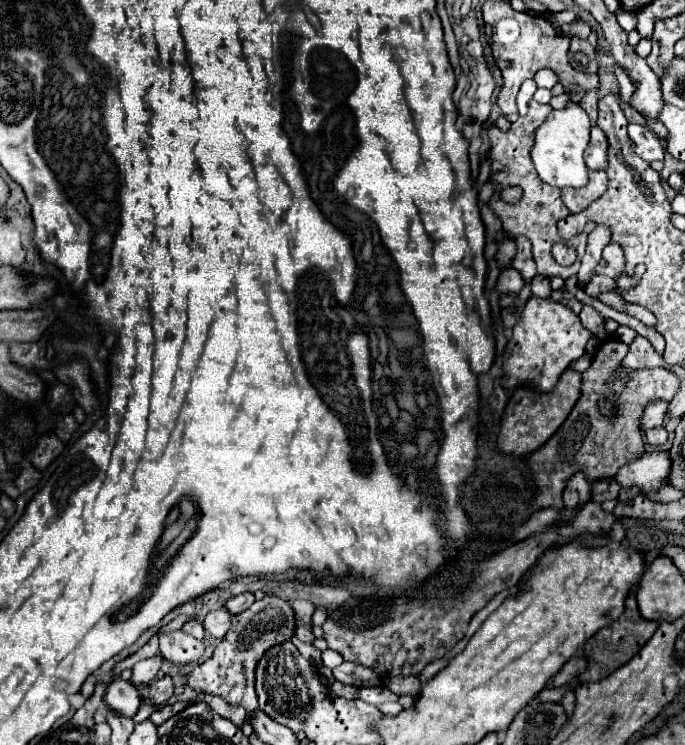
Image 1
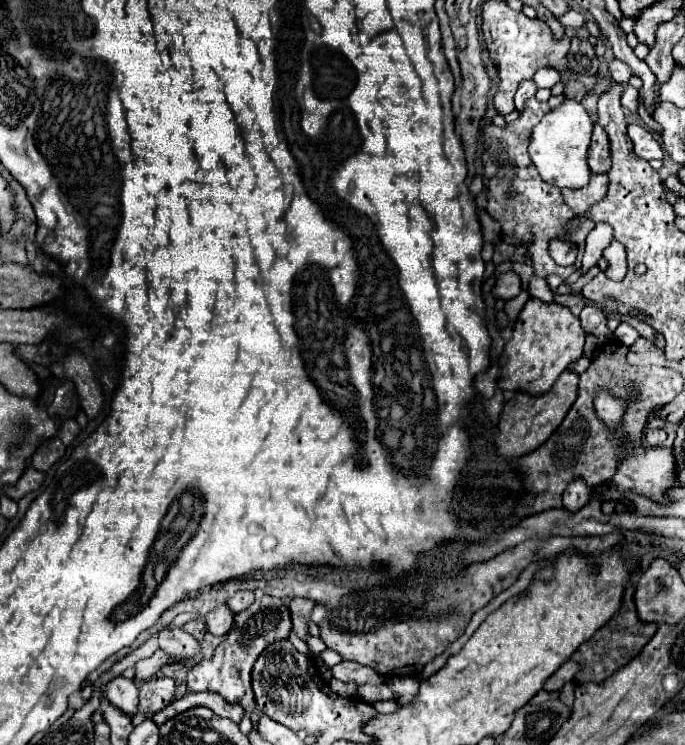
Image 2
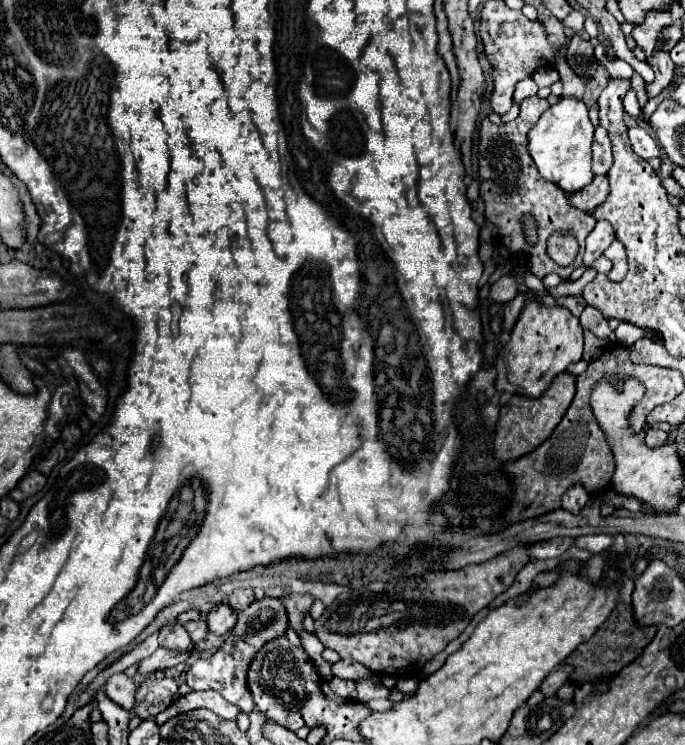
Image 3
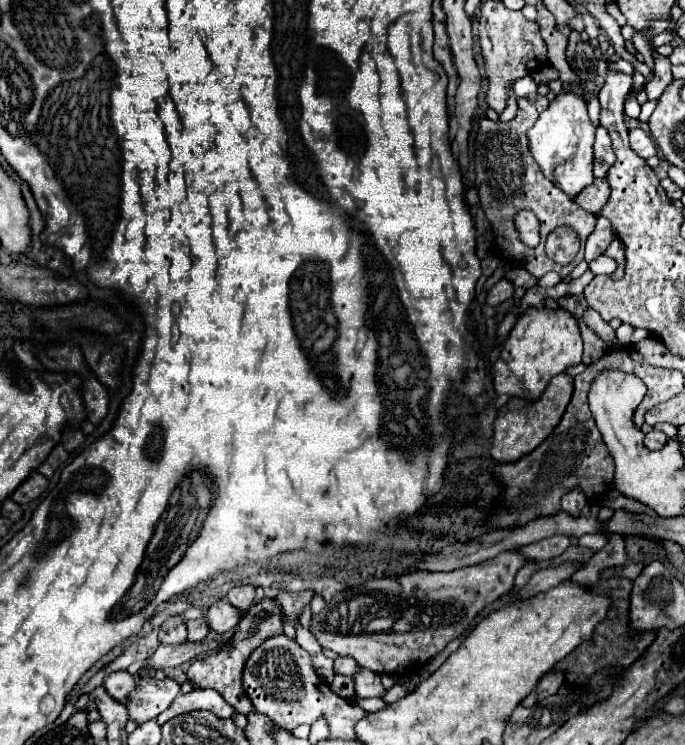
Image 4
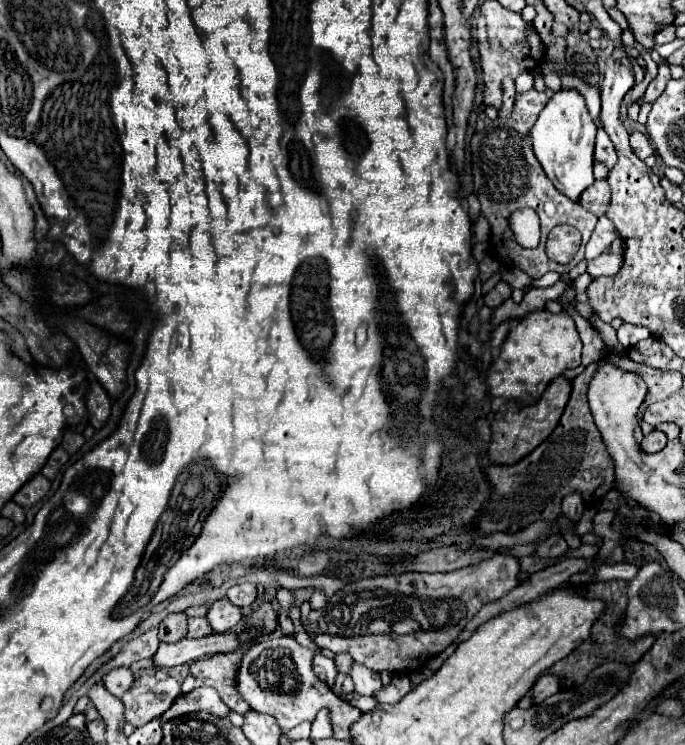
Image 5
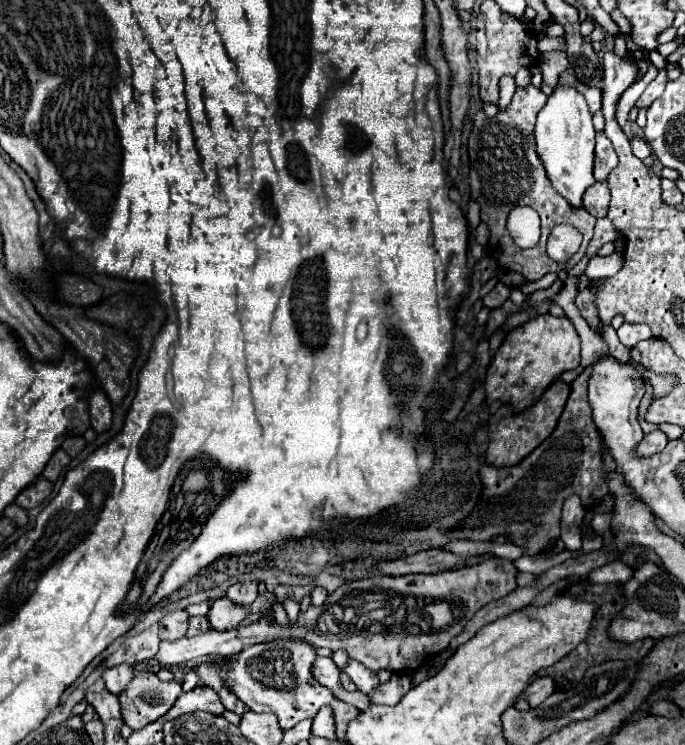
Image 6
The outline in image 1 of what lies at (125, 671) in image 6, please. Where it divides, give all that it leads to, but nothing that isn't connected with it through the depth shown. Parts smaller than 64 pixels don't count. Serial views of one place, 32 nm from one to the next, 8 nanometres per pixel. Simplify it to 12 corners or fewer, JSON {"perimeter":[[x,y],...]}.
{"perimeter":[[128,680],[108,684],[110,712],[134,718],[140,694]]}

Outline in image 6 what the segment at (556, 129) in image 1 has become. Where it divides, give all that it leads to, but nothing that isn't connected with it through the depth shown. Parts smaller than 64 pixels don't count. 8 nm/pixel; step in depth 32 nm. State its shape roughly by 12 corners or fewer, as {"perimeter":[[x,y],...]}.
{"perimeter":[[558,86],[538,114],[536,152],[558,194],[582,206],[592,114]]}

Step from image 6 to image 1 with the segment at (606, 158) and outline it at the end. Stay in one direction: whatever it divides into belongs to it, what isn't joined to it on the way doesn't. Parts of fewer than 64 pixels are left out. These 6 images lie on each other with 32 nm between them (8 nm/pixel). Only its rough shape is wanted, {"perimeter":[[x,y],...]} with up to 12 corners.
{"perimeter":[[598,126],[584,150],[590,170],[606,168],[606,136]]}

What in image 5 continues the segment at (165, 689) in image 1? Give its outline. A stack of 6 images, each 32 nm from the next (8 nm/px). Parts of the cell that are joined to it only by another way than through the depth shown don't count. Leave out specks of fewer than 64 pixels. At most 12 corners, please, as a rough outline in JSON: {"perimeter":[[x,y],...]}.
{"perimeter":[[148,674],[124,694],[126,720],[144,726],[166,712],[178,688],[156,690]]}

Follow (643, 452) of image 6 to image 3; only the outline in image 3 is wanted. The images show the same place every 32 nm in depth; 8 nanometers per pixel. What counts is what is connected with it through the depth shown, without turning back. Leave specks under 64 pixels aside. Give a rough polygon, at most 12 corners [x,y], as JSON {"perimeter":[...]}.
{"perimeter":[[650,428],[646,446],[658,448],[666,442],[666,432]]}

